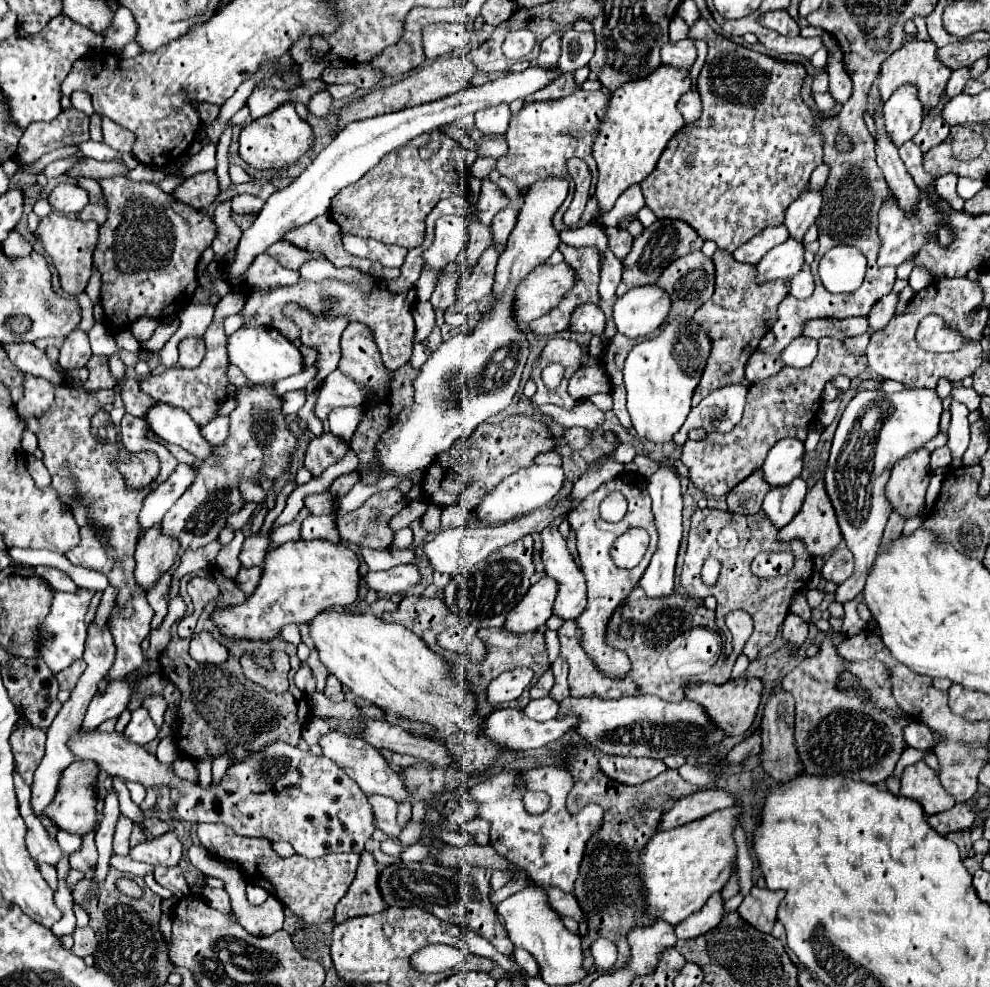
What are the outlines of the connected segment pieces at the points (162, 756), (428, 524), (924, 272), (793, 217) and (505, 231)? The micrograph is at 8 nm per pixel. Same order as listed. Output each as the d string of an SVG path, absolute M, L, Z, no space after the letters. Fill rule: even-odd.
M165 736L161 742L159 742L159 748L157 748L157 760L161 764L171 764L175 762L175 758L179 756L177 752L177 746L175 746L175 740L171 736Z
M429 506L429 508L427 508L427 512L425 512L423 518L421 518L421 528L423 528L425 532L433 534L433 532L439 530L441 510L443 510L443 508L439 508L439 506Z
M915 266L915 270L913 270L911 276L909 276L909 286L911 286L915 292L919 292L921 288L929 286L929 282L933 282L931 272L929 272L927 268L923 268L923 266Z
M805 192L787 208L783 226L789 230L791 238L797 238L797 242L803 242L803 234L819 216L821 202L823 202L821 192Z
M507 206L505 210L501 210L495 218L493 218L493 222L491 222L491 234L493 234L493 248L501 254L501 250L505 250L505 242L507 242L507 238L509 238L509 234L511 234L511 230L513 230L513 226L515 226L515 222L517 222L517 210L515 208L511 208L511 206Z

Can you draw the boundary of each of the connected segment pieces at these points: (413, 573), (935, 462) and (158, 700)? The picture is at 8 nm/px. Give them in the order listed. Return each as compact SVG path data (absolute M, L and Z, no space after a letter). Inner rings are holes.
M401 564L385 572L367 572L361 576L361 586L381 594L403 594L421 580L417 566Z
M947 446L937 448L931 452L931 470L937 468L947 468L951 464L951 450Z
M151 696L151 698L145 700L143 706L149 710L149 716L153 718L157 730L161 730L161 726L163 726L163 712L165 712L165 708L167 708L163 696Z

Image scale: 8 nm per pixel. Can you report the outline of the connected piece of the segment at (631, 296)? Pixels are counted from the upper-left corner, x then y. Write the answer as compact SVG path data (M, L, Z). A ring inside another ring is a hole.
M659 286L633 288L619 296L613 306L613 322L617 332L627 338L639 338L653 334L669 312L669 294Z

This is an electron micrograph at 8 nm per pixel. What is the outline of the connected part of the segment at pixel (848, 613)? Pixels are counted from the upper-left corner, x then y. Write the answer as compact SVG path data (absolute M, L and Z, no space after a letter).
M859 594L855 599L843 604L845 617L841 633L846 637L851 637L863 630L866 630L867 623L860 619L857 606L863 602L863 594Z

